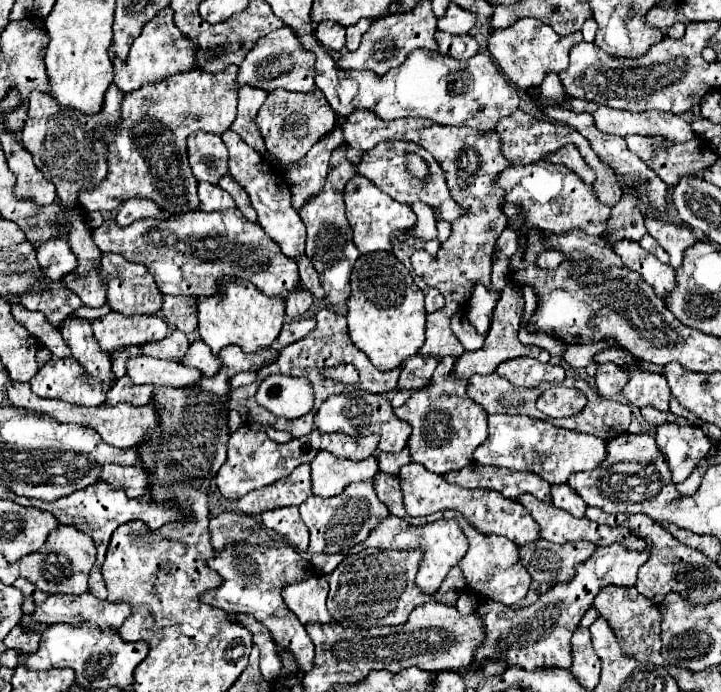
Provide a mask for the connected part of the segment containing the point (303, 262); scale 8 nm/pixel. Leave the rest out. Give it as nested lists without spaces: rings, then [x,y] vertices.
[[[299,258],[297,260],[299,264],[299,276],[301,276],[301,284],[305,290],[309,290],[317,300],[321,300],[325,296],[325,292],[321,290],[321,284],[319,284],[319,276],[317,272],[313,270],[311,262],[307,258]]]

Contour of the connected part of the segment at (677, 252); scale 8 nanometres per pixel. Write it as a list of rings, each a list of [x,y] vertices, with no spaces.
[[[645,218],[645,226],[647,226],[647,232],[671,256],[669,264],[673,268],[681,268],[681,260],[685,256],[685,248],[689,248],[689,244],[695,244],[697,236],[687,226],[669,224],[669,222],[653,220],[653,218]]]

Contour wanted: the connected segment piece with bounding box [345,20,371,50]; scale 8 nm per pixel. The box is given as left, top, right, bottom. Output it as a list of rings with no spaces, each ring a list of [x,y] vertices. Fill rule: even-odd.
[[[359,20],[357,24],[349,26],[347,28],[347,44],[345,48],[347,50],[357,50],[359,48],[359,42],[361,42],[361,36],[365,34],[365,30],[371,26],[371,20]]]

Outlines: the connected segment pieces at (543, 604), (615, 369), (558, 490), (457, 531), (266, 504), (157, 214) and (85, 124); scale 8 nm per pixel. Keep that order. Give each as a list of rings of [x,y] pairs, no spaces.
[[[623,546],[597,548],[593,556],[577,564],[575,578],[571,582],[555,584],[539,600],[527,608],[509,608],[493,600],[485,600],[477,606],[477,614],[485,624],[485,644],[477,650],[477,666],[483,666],[487,660],[503,658],[509,666],[521,666],[525,670],[535,668],[571,668],[571,634],[579,626],[581,616],[593,604],[595,594],[607,586],[635,586],[637,570],[649,558],[649,548],[645,552],[627,550]]]
[[[597,364],[597,374],[595,374],[595,386],[597,392],[603,398],[613,398],[623,386],[627,384],[627,374],[621,366],[617,364]]]
[[[553,484],[551,486],[551,498],[553,504],[561,510],[567,510],[569,514],[583,518],[585,516],[585,502],[581,500],[581,496],[577,496],[567,484]]]
[[[387,516],[375,530],[372,530],[367,540],[363,543],[356,544],[347,548],[345,553],[350,549],[358,554],[367,548],[377,548],[379,550],[423,550],[423,558],[421,558],[421,564],[419,564],[419,572],[415,576],[415,584],[421,592],[433,596],[439,586],[443,584],[447,572],[457,566],[465,552],[467,552],[467,538],[463,536],[459,524],[455,520],[437,520],[437,522],[431,522],[427,526],[413,526],[409,524],[407,520],[403,518],[397,518],[397,516]]]
[[[301,464],[285,480],[277,480],[271,486],[245,494],[237,502],[237,508],[243,514],[261,516],[267,510],[275,510],[283,506],[299,506],[311,494],[313,494],[311,492],[311,470],[309,470],[309,464]]]
[[[129,198],[121,204],[119,212],[117,212],[117,224],[119,226],[127,226],[135,220],[143,220],[143,218],[159,218],[165,220],[171,214],[165,212],[163,208],[157,208],[157,204],[153,204],[153,200],[145,200],[145,198]]]
[[[111,84],[105,94],[103,110],[97,114],[97,118],[83,118],[81,112],[59,108],[49,92],[33,92],[29,96],[29,114],[21,132],[21,142],[33,156],[33,162],[43,172],[43,176],[55,184],[59,206],[65,212],[81,210],[79,192],[93,190],[109,174],[101,136],[109,136],[109,132],[119,126],[123,96],[125,94],[117,88],[117,84]]]

